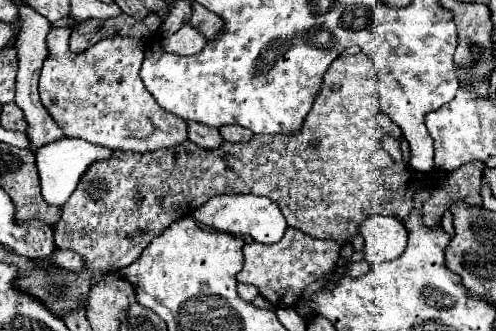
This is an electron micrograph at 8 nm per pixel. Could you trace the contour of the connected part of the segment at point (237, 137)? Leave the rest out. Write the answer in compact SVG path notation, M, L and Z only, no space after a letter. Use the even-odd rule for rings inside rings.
M222 126L220 134L228 142L240 142L240 140L248 142L252 138L252 132L246 130L246 128L242 128L242 126Z

